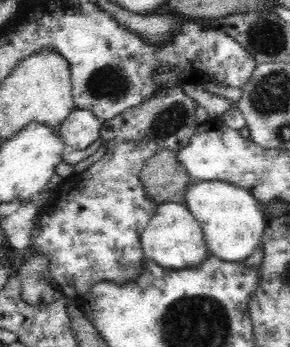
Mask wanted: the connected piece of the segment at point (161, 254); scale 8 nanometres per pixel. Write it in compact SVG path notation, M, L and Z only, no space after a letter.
M165 202L158 205L141 234L143 256L170 270L191 269L209 255L203 230L185 203Z

